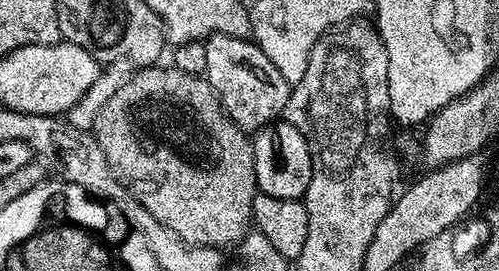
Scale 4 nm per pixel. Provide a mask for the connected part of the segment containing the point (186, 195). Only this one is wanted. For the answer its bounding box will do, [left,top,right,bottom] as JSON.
[92,67,258,246]

